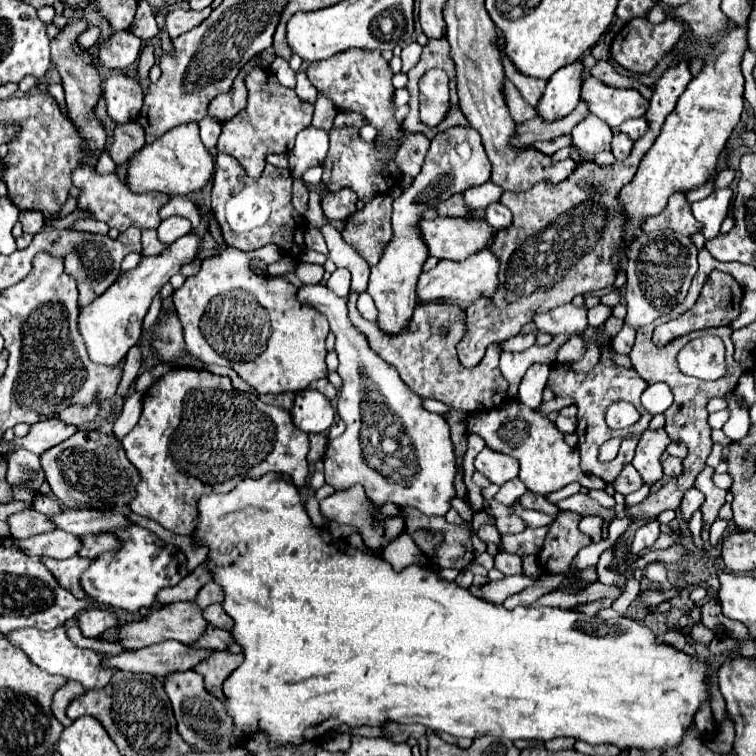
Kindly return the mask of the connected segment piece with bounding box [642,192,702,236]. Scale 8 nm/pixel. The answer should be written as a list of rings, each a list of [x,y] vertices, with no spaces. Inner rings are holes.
[[[674,192],[664,212],[660,212],[658,216],[648,216],[648,220],[644,220],[642,232],[654,232],[654,230],[672,230],[684,236],[694,236],[702,232],[700,222],[696,222],[696,218],[692,216],[686,192]]]

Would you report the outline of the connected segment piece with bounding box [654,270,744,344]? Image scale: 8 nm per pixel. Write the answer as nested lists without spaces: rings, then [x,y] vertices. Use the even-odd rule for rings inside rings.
[[[714,270],[708,276],[708,280],[706,280],[696,304],[690,310],[686,310],[680,318],[658,326],[656,332],[654,332],[654,342],[656,344],[668,344],[670,340],[674,340],[674,338],[678,338],[682,334],[688,334],[692,330],[702,330],[702,328],[710,328],[710,326],[728,326],[740,314],[742,296],[744,296],[744,290],[738,286],[738,282],[730,274]]]

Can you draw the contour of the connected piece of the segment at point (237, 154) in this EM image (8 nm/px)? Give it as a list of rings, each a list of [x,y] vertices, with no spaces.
[[[258,64],[246,72],[244,84],[248,90],[248,104],[232,120],[222,124],[222,134],[218,138],[218,152],[234,156],[248,176],[260,178],[266,156],[288,154],[294,148],[296,134],[312,124],[314,108],[312,104],[300,100],[294,90],[280,86],[276,76],[260,68]]]

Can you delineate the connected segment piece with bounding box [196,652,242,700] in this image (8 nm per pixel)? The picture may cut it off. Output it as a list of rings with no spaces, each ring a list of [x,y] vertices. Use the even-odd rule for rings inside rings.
[[[212,652],[212,656],[204,658],[196,664],[196,672],[204,676],[204,688],[212,696],[222,700],[222,682],[242,664],[242,654],[232,652]]]

